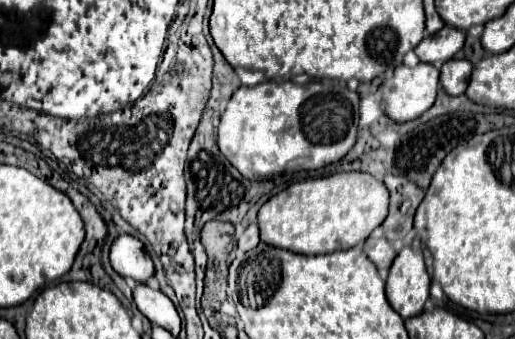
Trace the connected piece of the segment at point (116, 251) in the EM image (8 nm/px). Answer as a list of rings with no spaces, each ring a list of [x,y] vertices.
[[[121,235],[113,241],[111,245],[111,267],[125,279],[131,279],[135,283],[149,283],[155,275],[155,265],[151,255],[147,253],[145,245],[131,237],[131,235]]]

